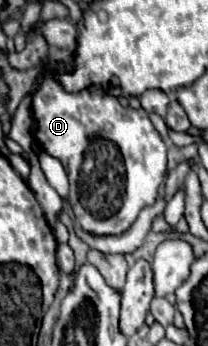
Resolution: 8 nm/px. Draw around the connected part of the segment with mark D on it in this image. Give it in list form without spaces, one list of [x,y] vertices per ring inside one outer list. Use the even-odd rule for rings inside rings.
[[[52,72],[44,78],[40,88],[32,96],[34,110],[34,138],[44,146],[44,150],[58,158],[68,172],[70,194],[68,202],[72,212],[82,226],[84,232],[92,236],[116,236],[126,232],[140,210],[154,204],[158,196],[158,186],[166,174],[166,144],[160,138],[158,130],[152,126],[148,114],[140,110],[124,108],[118,98],[108,96],[100,86],[88,88],[78,94],[68,94],[64,88],[52,78]]]

